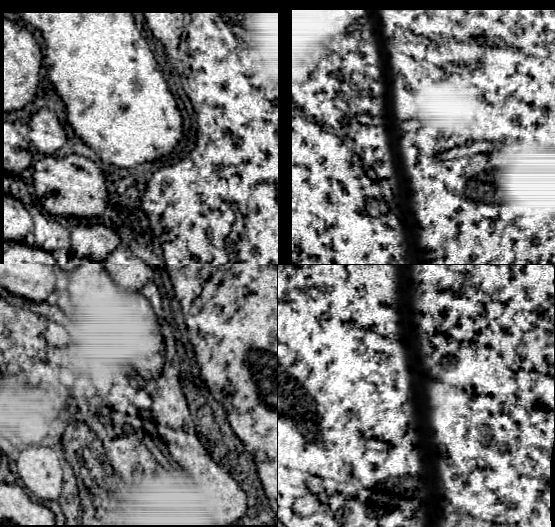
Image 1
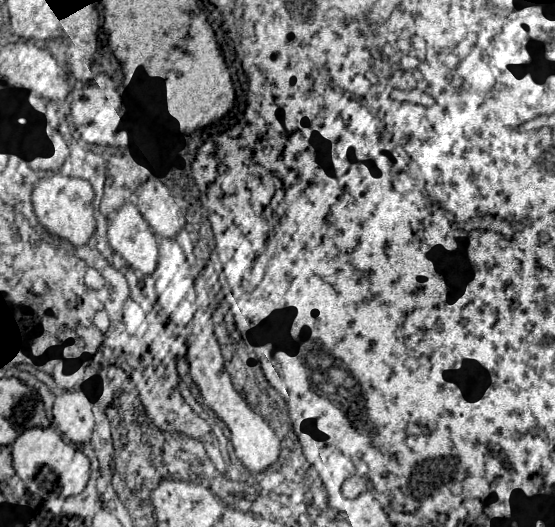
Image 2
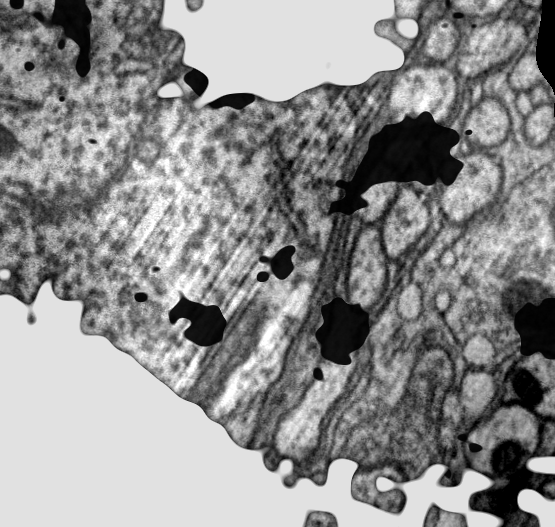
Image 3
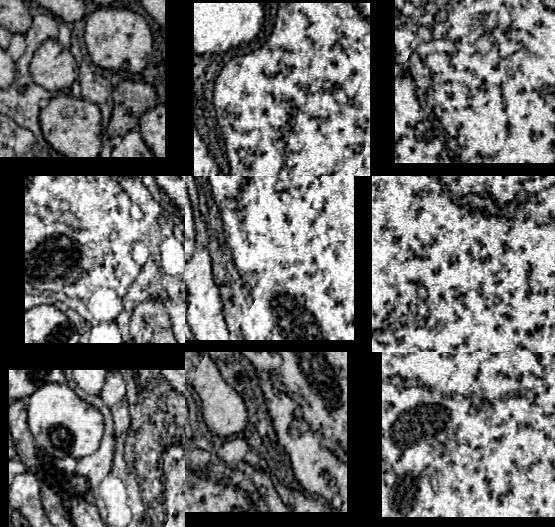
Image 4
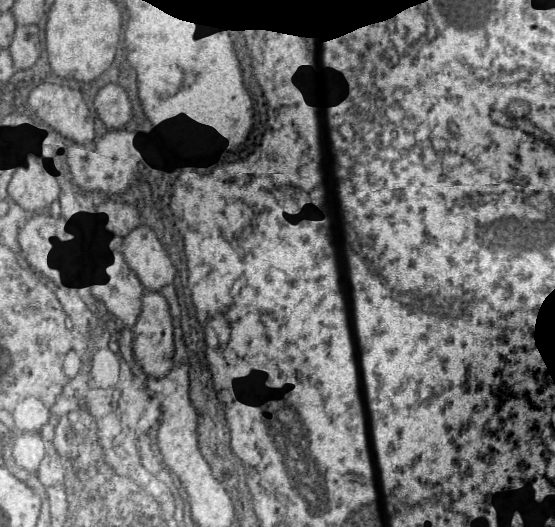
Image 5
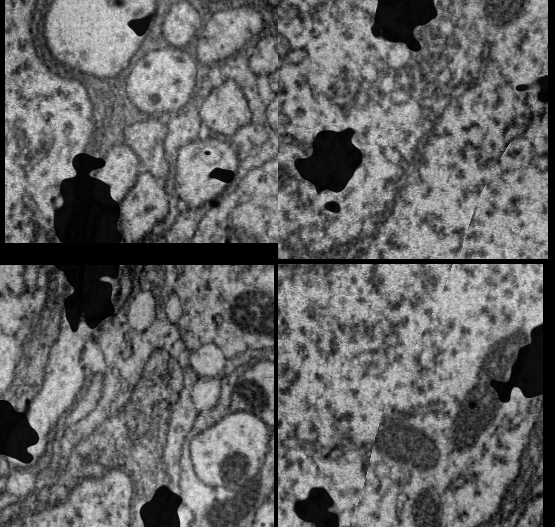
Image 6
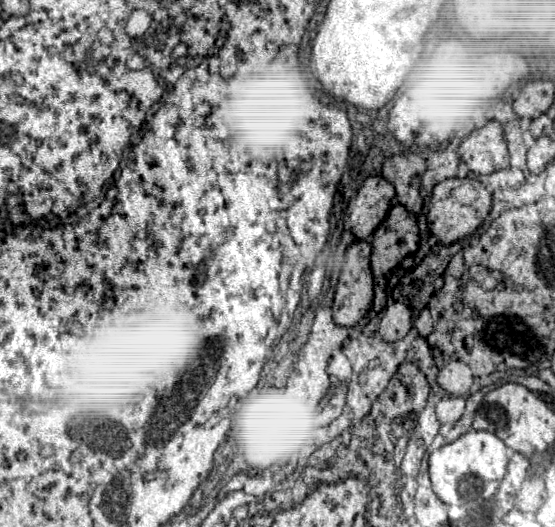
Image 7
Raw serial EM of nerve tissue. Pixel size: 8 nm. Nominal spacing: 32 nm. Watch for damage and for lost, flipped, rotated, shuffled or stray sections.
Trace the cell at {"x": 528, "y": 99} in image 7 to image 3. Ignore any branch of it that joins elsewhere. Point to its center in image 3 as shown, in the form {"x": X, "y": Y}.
{"x": 530, "y": 70}

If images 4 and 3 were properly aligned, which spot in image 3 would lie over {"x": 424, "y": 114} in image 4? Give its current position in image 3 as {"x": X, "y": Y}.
{"x": 148, "y": 133}

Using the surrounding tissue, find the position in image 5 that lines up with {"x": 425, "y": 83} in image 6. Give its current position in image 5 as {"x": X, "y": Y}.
{"x": 365, "y": 140}

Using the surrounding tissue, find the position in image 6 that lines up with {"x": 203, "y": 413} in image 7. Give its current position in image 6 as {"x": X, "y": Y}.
{"x": 505, "y": 415}

